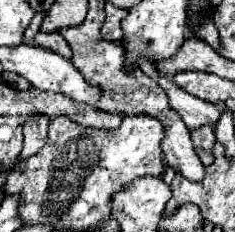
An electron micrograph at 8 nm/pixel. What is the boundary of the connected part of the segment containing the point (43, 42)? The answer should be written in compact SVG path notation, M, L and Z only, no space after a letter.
M38 32L36 34L36 44L40 48L46 48L50 52L56 52L60 54L62 58L72 58L72 50L68 46L68 42L58 34L58 32Z

